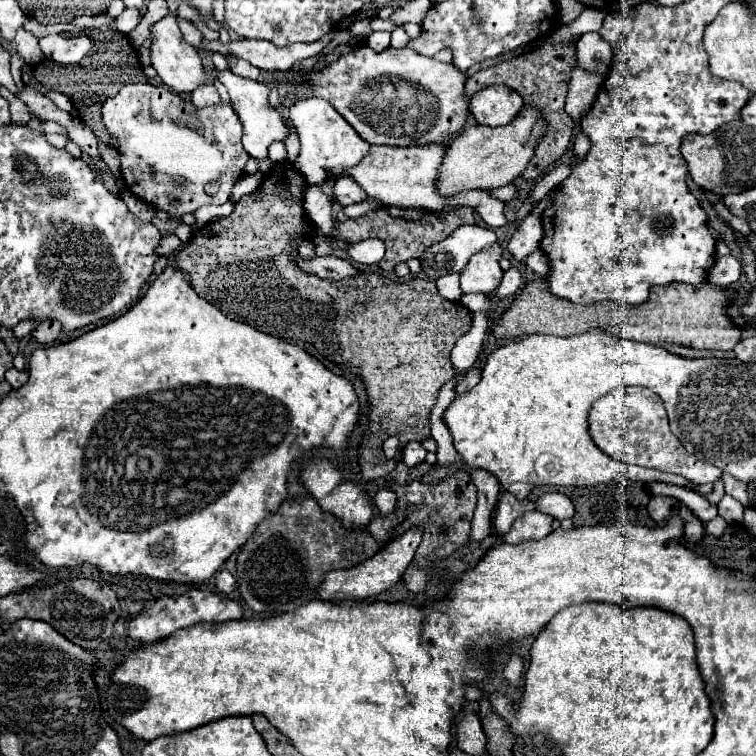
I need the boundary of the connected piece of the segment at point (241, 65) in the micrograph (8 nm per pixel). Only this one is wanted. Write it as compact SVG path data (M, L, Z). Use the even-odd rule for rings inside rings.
M238 59L234 65L230 65L230 69L232 69L232 73L236 73L236 75L240 75L240 77L260 79L260 69L258 69L258 67L254 67L254 65L250 65L248 61Z

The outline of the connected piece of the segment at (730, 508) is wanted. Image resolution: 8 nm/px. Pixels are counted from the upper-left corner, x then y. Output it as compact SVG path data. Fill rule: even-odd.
M724 495L722 501L718 503L718 515L724 517L729 524L742 523L744 521L744 507L734 497Z

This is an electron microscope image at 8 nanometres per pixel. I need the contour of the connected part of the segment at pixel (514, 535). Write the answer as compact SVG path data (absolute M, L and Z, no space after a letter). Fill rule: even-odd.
M530 511L526 515L522 515L520 519L516 519L516 523L512 525L512 529L506 535L506 541L510 541L512 545L520 545L520 541L536 541L546 537L552 529L552 517L544 515L540 511Z

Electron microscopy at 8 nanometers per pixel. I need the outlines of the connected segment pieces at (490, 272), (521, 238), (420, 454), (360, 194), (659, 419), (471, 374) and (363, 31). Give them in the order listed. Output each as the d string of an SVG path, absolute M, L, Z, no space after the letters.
M494 245L492 249L482 251L470 259L466 269L460 273L460 287L464 295L468 293L492 295L498 289L504 277L504 271L498 265L500 251L502 247Z
M536 215L526 217L520 223L520 227L514 231L514 235L508 243L508 251L514 255L516 261L524 261L524 257L540 245L540 237L542 237L540 217L536 217Z
M418 441L408 443L408 445L404 447L404 451L402 451L402 461L404 461L408 467L414 467L414 465L422 463L424 457L426 457L426 449L424 449Z
M348 175L336 179L334 195L336 195L336 201L342 203L344 207L362 203L362 201L366 201L366 197L368 197L368 195L360 189L360 185L356 185L356 181L352 181L352 177L348 177Z
M622 387L614 389L602 399L598 399L590 411L590 433L594 443L610 457L640 467L652 467L666 473L682 475L694 483L714 483L720 479L722 471L708 461L698 461L690 455L676 435L668 427L668 415L664 401L644 387Z
M472 367L472 369L462 377L462 381L456 385L456 393L462 395L462 393L474 389L474 387L478 385L478 381L480 381L480 369L478 369L478 367Z
M365 18L353 23L348 30L353 36L364 35L368 37L371 34L370 22L373 18Z

